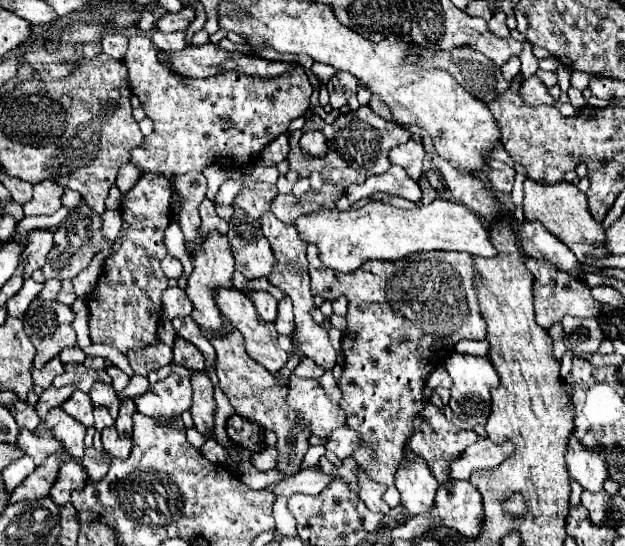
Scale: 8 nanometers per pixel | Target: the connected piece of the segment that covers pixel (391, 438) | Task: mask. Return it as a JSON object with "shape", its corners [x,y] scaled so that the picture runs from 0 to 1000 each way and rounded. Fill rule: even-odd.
{"shape":[[[493,447],[493,480],[499,538],[512,538],[530,551],[544,542],[557,546],[557,601],[547,615],[550,681],[541,696],[541,711],[547,714],[544,747],[554,755],[554,780],[576,795],[566,842],[595,879],[627,890],[630,868],[646,839],[646,813],[662,791],[659,766],[686,736],[675,722],[685,689],[701,674],[707,656],[730,634],[730,626],[778,619],[774,579],[768,579],[758,524],[758,473],[746,462],[666,462],[666,469],[646,469],[646,476],[589,476],[589,484],[579,484],[570,498],[554,502],[518,487],[512,462]],[[646,557],[659,560],[666,586],[659,586],[659,575],[650,579],[640,568]]]}

